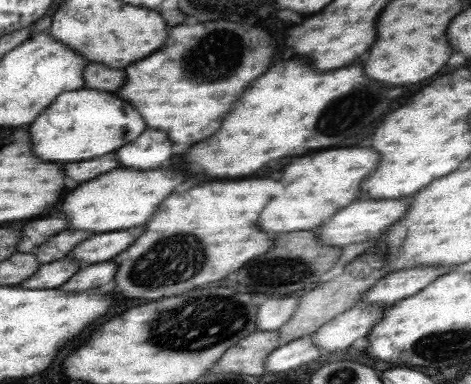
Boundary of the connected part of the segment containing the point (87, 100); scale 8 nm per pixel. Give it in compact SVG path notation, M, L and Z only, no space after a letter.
M97 89L64 91L30 126L39 155L53 163L73 163L107 155L137 139L147 129L143 117L131 103Z

